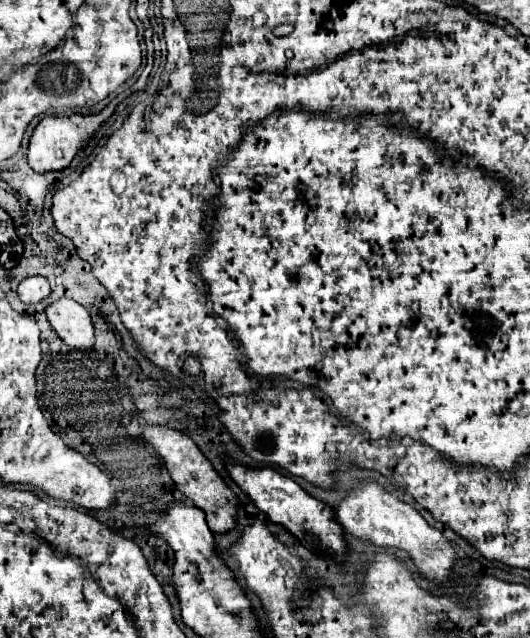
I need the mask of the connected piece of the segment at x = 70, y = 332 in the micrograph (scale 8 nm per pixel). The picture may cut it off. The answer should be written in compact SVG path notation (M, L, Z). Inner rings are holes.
M62 298L46 308L46 316L58 338L62 338L70 348L88 354L94 350L94 326L84 306L74 300Z

